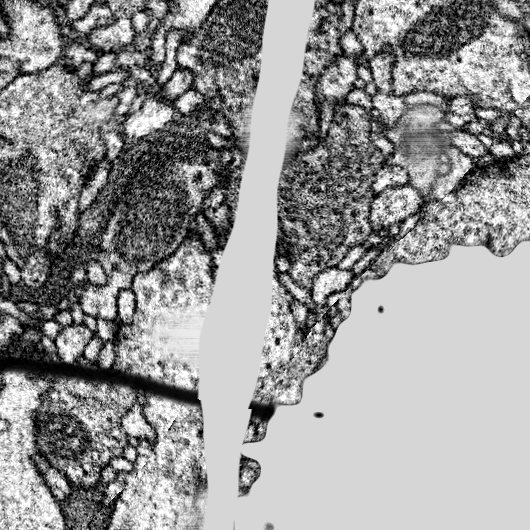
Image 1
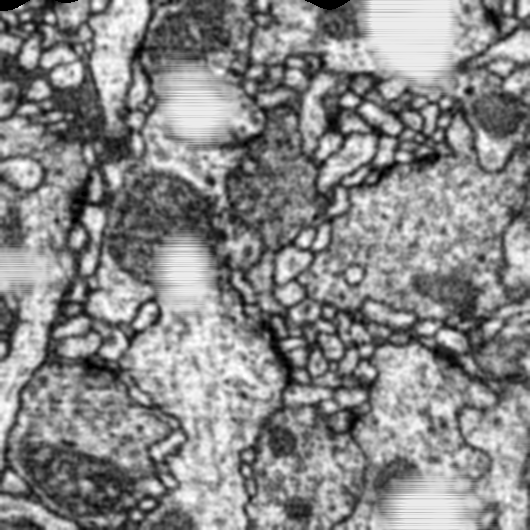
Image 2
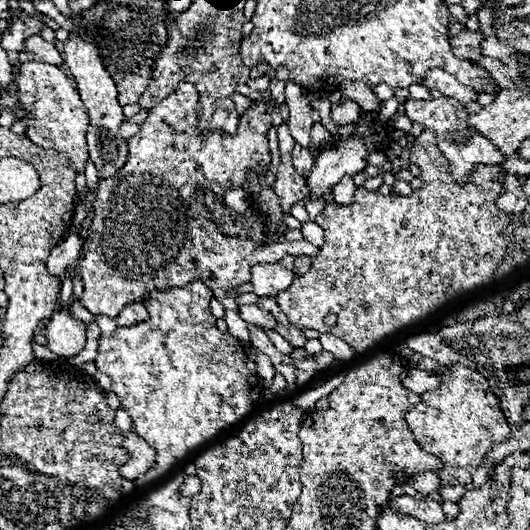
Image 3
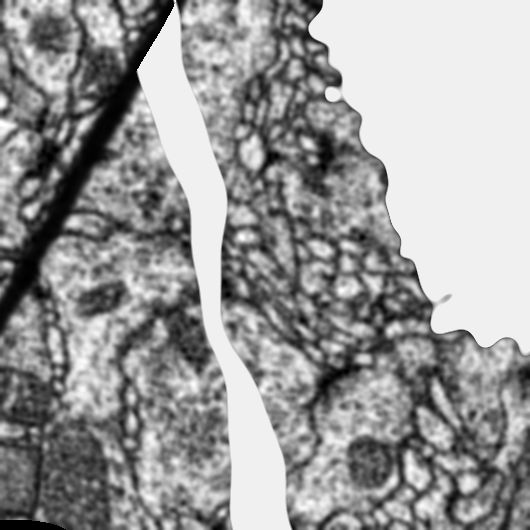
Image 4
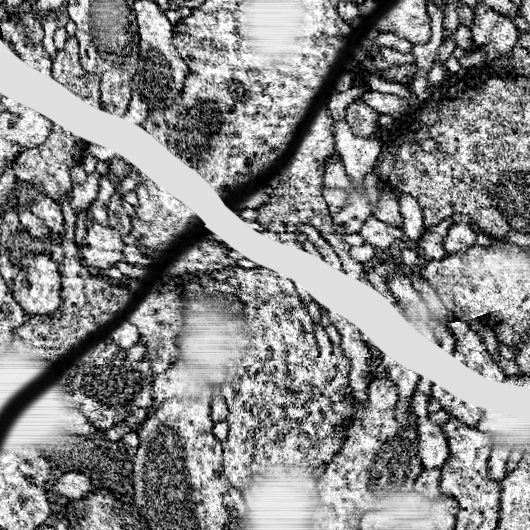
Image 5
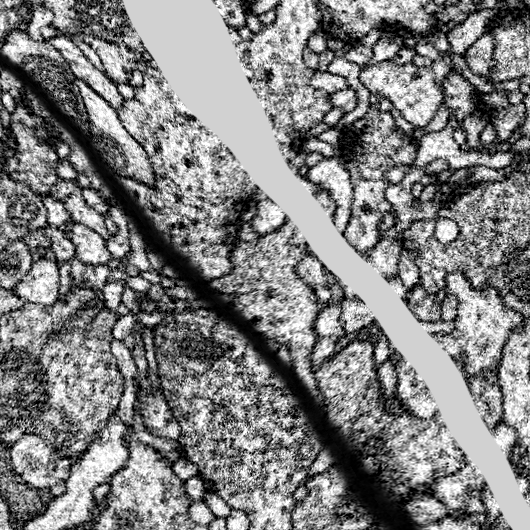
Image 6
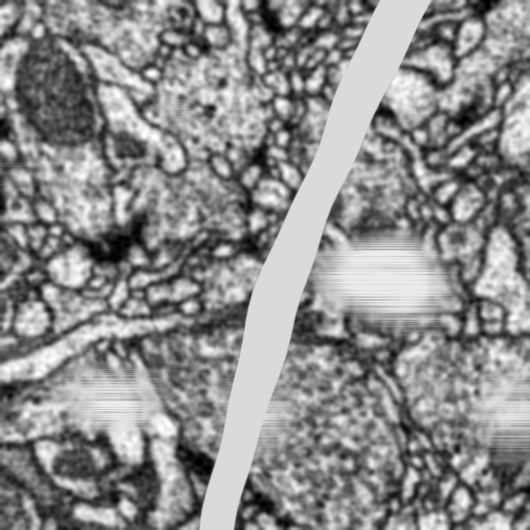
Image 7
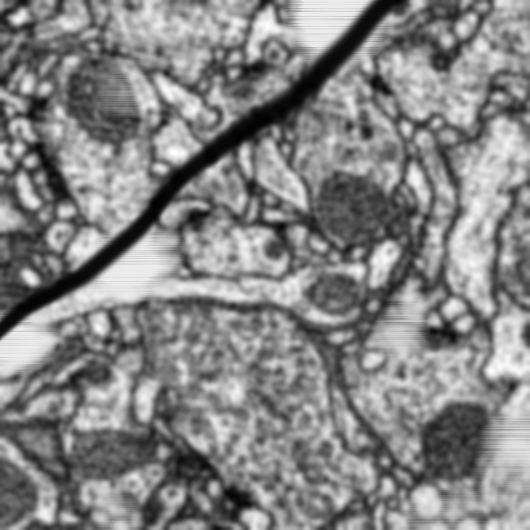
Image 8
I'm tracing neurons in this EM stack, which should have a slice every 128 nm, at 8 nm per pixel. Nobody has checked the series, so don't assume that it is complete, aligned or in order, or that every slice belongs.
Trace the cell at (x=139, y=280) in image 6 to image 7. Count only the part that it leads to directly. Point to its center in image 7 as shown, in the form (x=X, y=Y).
(x=71, y=310)

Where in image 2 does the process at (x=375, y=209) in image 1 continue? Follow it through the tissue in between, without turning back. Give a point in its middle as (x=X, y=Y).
(x=360, y=149)

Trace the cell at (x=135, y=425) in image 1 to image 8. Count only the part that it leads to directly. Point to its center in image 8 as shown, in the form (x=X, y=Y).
(x=100, y=324)

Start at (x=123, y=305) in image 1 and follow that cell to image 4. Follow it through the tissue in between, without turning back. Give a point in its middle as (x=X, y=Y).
(x=93, y=226)

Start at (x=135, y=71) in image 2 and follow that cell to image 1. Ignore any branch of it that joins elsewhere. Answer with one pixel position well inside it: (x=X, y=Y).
(x=181, y=83)

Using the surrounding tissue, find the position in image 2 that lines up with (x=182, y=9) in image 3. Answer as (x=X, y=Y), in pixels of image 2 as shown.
(x=182, y=2)

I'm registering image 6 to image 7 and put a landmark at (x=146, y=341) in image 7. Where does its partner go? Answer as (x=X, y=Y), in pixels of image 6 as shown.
(x=156, y=317)

